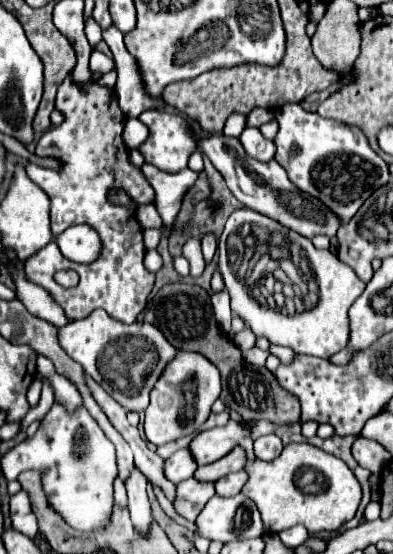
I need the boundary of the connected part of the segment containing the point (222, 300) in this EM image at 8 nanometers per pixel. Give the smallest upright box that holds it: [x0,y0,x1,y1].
[211,290,233,332]

